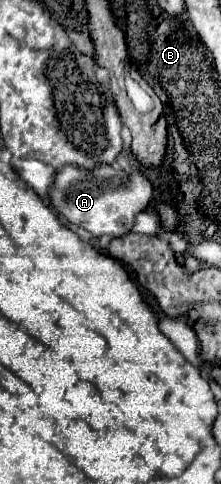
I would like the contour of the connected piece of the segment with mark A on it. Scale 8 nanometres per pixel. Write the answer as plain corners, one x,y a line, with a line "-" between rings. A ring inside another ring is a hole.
118,163
96,165
94,169
78,169
76,165
66,165
58,169
56,183
50,189
54,209
64,215
70,223
84,227
88,233
100,237
124,237
132,231
136,215
142,213
152,201
154,187
150,179
140,171
124,171

